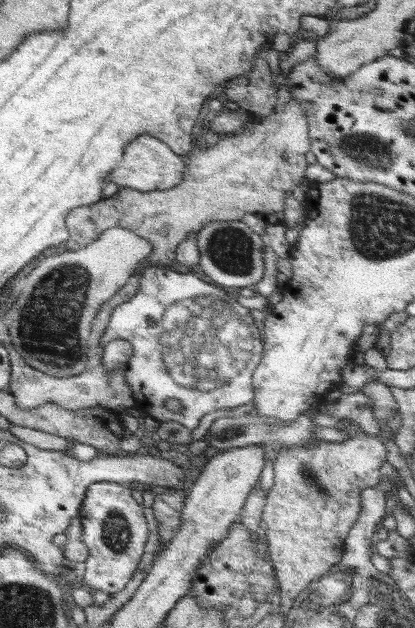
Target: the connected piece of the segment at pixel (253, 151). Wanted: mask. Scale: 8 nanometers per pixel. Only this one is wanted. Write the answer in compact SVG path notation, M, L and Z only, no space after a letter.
M296 98L290 99L286 104L277 104L270 115L261 118L253 118L254 128L252 130L241 129L238 133L221 137L220 141L214 146L204 146L203 144L190 152L186 158L184 177L182 182L177 186L171 187L166 191L154 190L148 192L138 191L128 187L122 187L115 194L104 198L103 203L93 203L92 205L78 207L68 214L65 219L66 227L69 229L69 241L66 242L67 249L76 251L96 242L105 230L113 227L123 227L130 231L136 232L143 238L151 241L154 247L153 253L144 261L138 264L134 275L130 278L130 283L122 286L120 290L111 298L97 314L94 319L93 333L90 334L90 346L88 351L88 368L91 369L101 365L102 353L104 347L100 345L100 338L104 335L105 330L112 313L112 310L122 303L129 301L138 291L139 279L142 272L154 265L176 267L177 247L185 241L185 237L190 232L198 233L207 223L220 220L240 220L245 215L259 215L268 221L283 222L286 205L286 195L299 186L304 179L302 173L280 173L274 171L274 159L280 163L280 159L290 167L306 169L304 155L311 149L310 137L308 137L309 120L305 116L305 108L301 107Z

